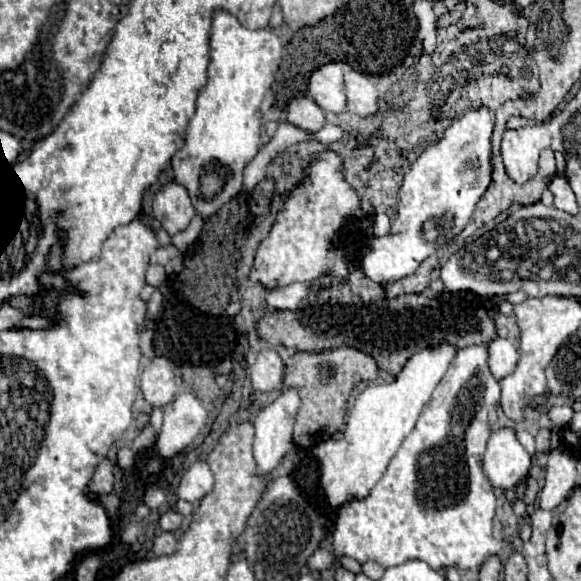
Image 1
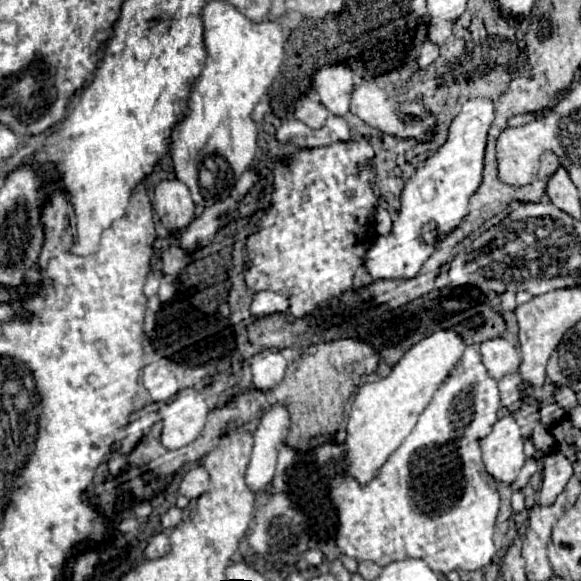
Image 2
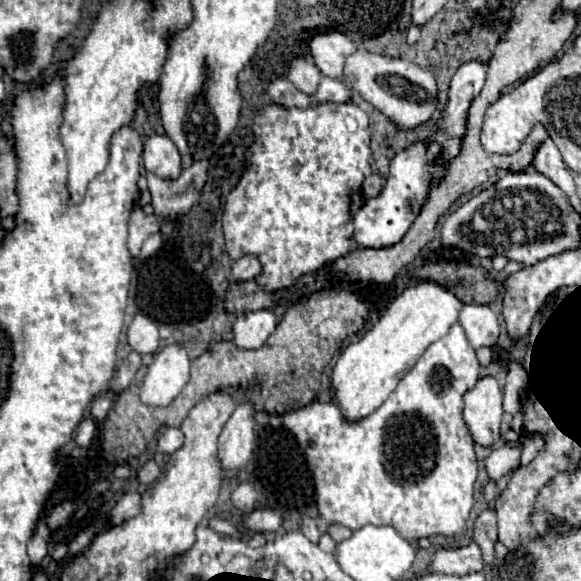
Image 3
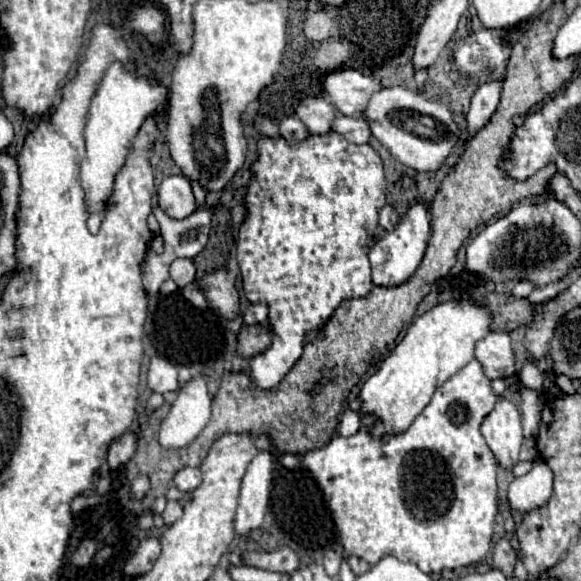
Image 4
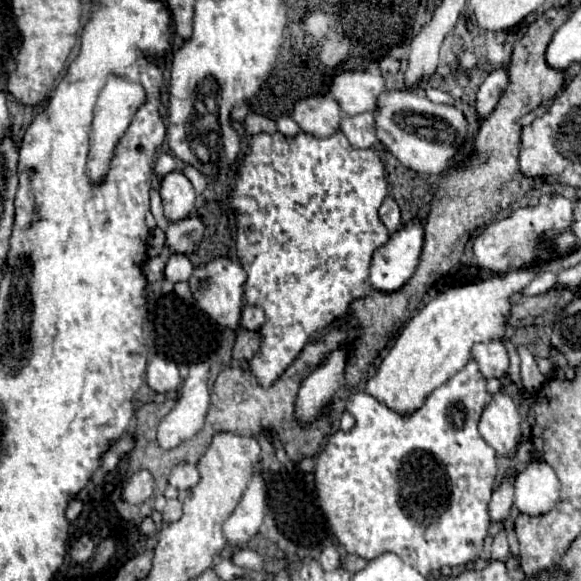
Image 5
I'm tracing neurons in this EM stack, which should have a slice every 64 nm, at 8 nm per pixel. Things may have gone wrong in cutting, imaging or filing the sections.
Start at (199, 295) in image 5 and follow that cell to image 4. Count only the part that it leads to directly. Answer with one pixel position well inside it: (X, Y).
(220, 288)

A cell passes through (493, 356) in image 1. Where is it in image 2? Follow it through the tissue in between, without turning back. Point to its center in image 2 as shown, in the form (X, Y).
(501, 357)

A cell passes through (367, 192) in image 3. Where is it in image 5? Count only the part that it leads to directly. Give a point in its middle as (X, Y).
(389, 214)

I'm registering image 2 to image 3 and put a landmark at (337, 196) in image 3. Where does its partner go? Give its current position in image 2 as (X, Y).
(351, 232)

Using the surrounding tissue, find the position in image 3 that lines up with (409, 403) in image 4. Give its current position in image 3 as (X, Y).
(390, 369)

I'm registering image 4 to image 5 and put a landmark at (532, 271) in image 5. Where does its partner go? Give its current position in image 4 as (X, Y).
(532, 271)

